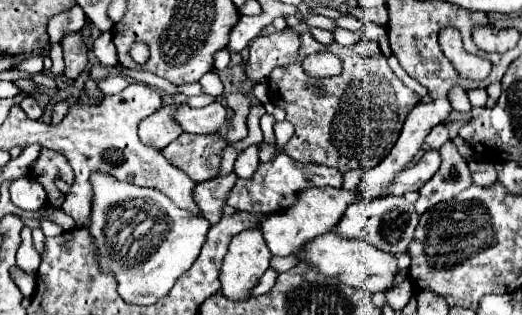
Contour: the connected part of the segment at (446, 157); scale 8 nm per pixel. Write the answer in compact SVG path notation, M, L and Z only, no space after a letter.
M452 141L440 147L442 165L436 175L420 189L420 199L416 201L416 211L422 215L440 201L448 201L472 185L472 175L468 171L466 159L458 153Z

